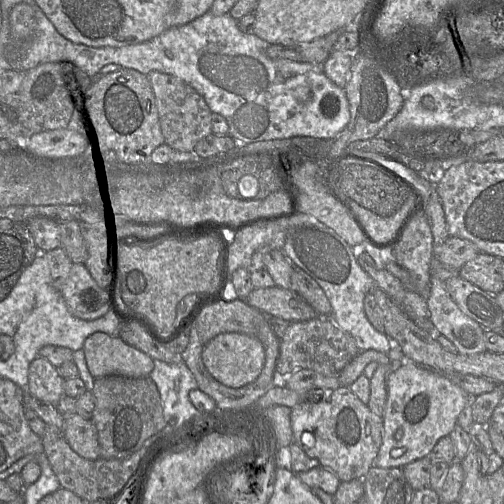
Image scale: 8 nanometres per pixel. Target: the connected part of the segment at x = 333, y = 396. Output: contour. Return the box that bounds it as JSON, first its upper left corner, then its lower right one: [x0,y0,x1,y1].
[291,386,383,482]

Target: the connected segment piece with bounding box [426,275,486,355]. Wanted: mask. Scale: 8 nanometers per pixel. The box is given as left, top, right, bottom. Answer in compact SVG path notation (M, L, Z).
M431 275L426 299L429 319L438 332L449 339L460 354L471 355L486 351L485 329L464 314L450 296L446 283Z

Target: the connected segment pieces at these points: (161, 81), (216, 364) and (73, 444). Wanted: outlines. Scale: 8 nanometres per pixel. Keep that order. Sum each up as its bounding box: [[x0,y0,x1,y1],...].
[[147,71,212,151],[202,332,265,388],[62,414,100,460]]

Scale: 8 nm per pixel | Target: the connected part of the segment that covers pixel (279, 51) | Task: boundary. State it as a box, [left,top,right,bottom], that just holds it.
[266,31,341,64]

